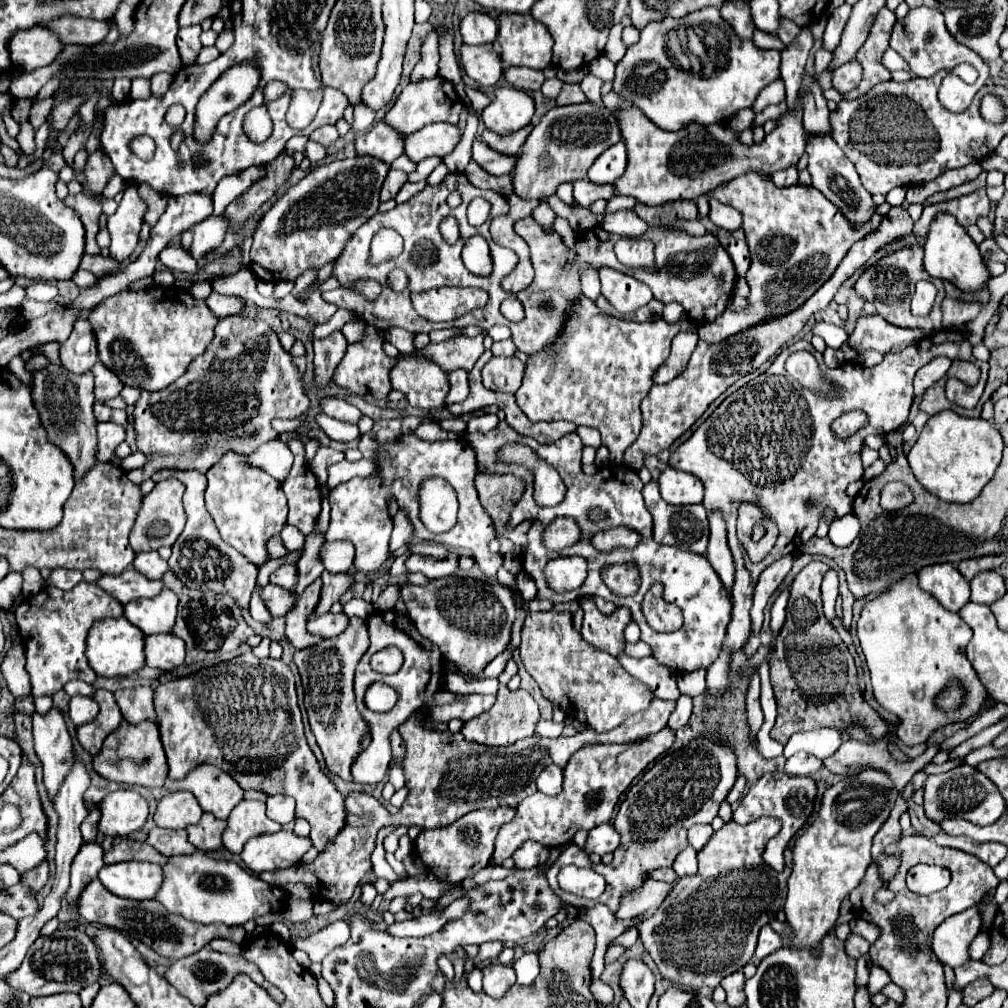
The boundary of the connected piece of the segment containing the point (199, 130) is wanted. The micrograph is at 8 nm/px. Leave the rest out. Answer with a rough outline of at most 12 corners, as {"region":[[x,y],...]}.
{"region":[[227,69],[199,99],[193,137],[207,143],[217,121],[249,99],[257,69]]}

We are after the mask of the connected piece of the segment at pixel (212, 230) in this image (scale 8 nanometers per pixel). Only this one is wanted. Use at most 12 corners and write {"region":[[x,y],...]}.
{"region":[[211,215],[193,227],[187,253],[203,261],[223,243],[225,219]]}

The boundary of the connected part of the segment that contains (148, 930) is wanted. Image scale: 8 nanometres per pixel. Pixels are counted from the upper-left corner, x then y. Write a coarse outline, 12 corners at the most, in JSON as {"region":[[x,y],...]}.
{"region":[[89,883],[87,923],[115,927],[177,961],[213,939],[245,941],[243,927],[201,925],[155,899],[131,901]]}

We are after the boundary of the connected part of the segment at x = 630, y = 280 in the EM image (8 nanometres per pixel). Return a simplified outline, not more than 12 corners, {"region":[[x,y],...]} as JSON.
{"region":[[601,269],[603,297],[623,315],[651,301],[635,277]]}

